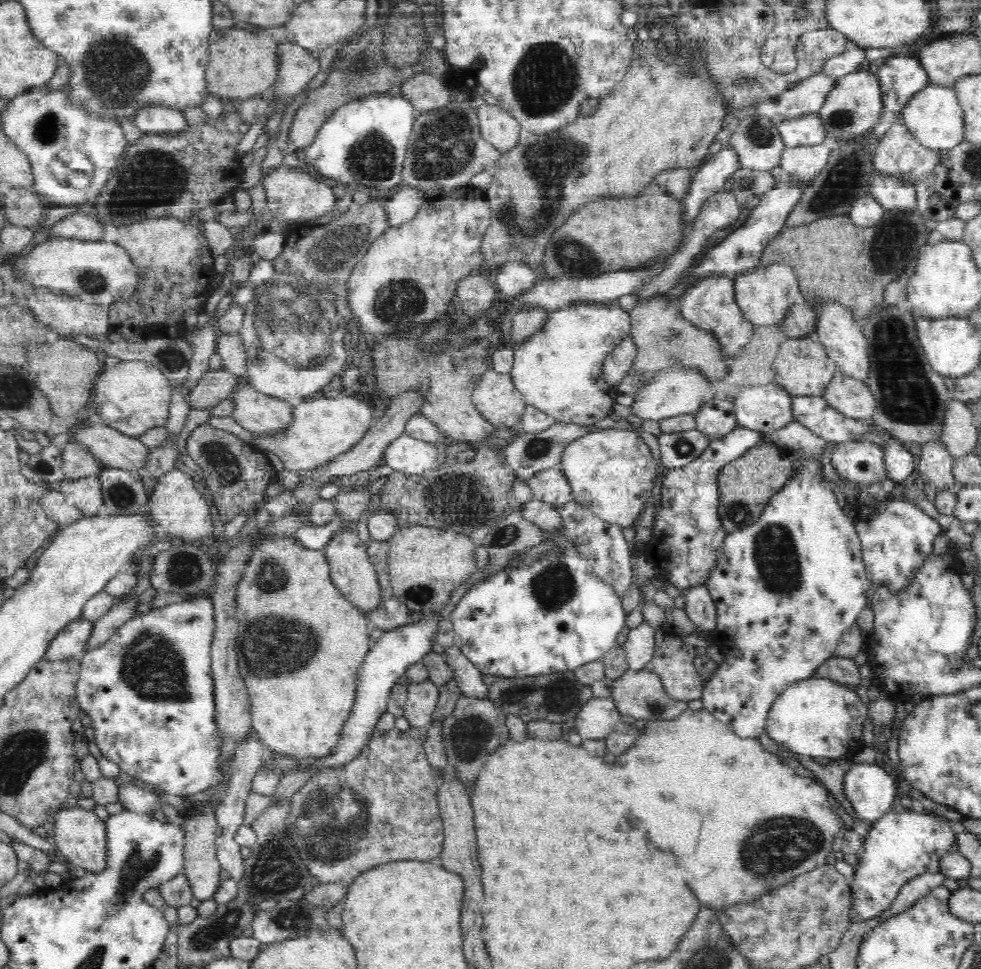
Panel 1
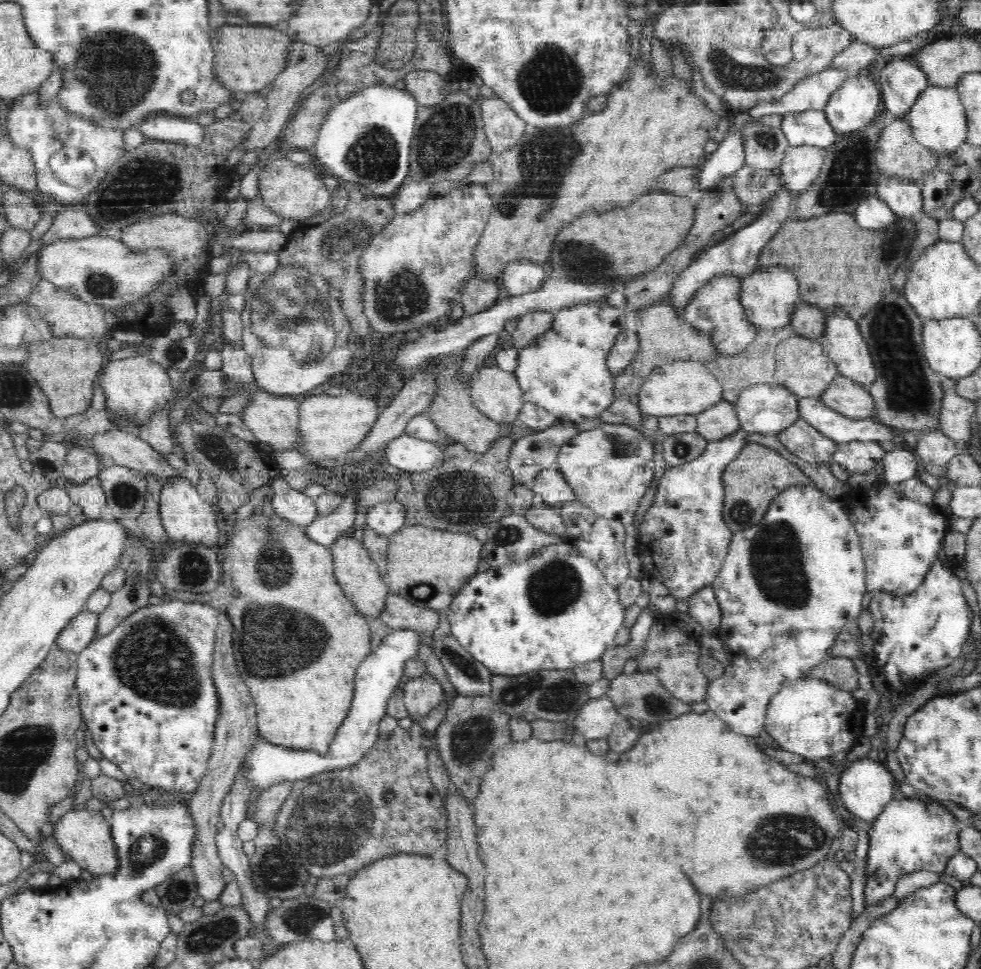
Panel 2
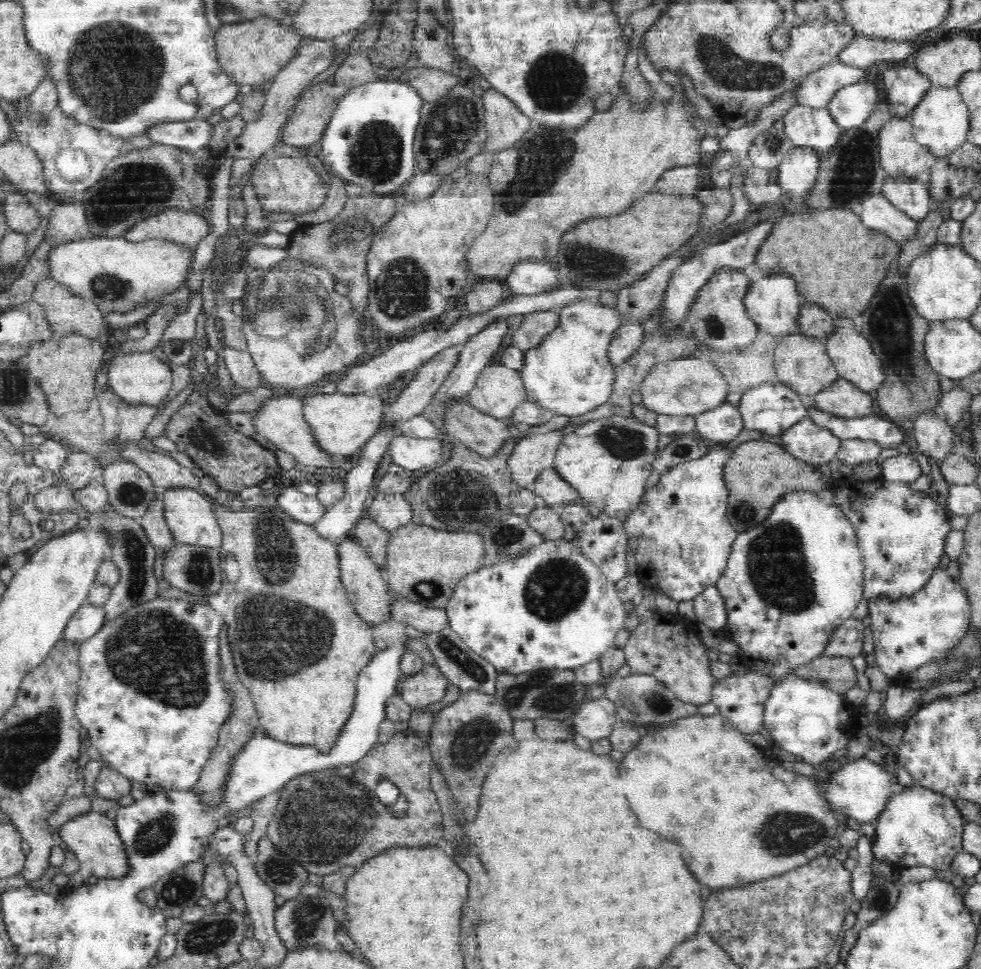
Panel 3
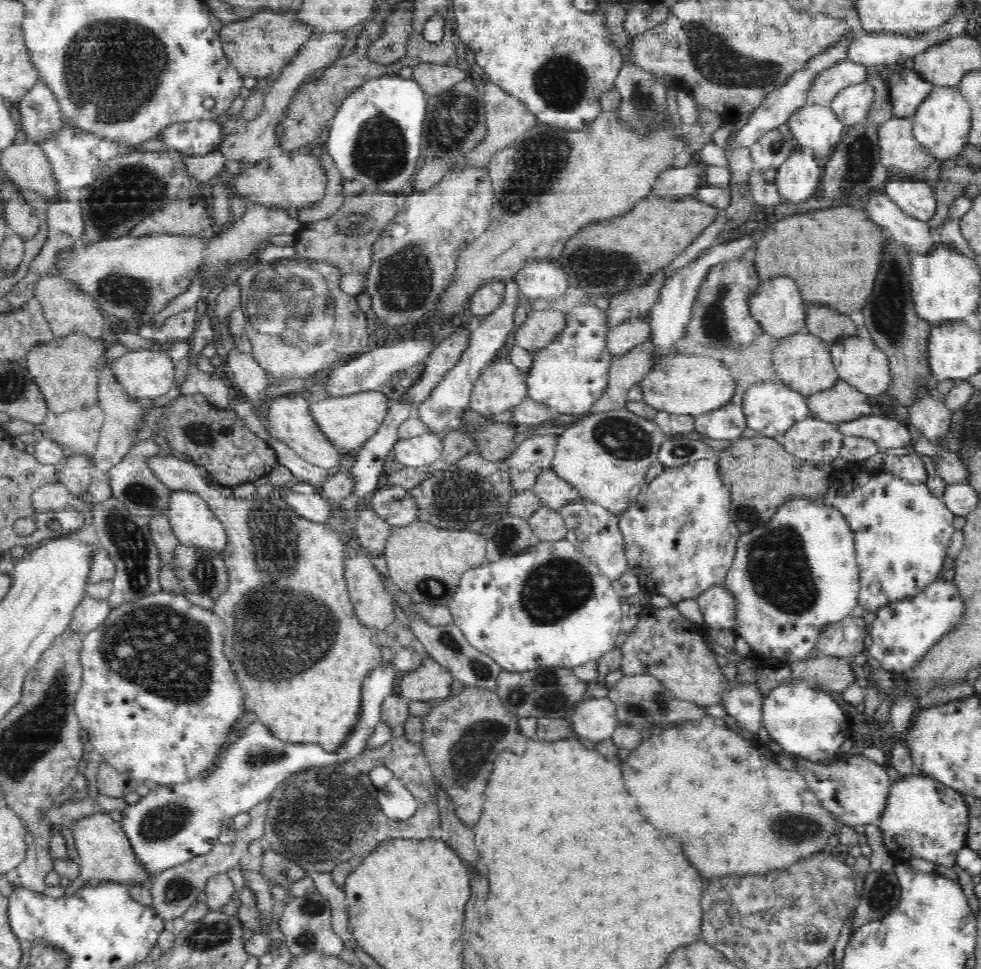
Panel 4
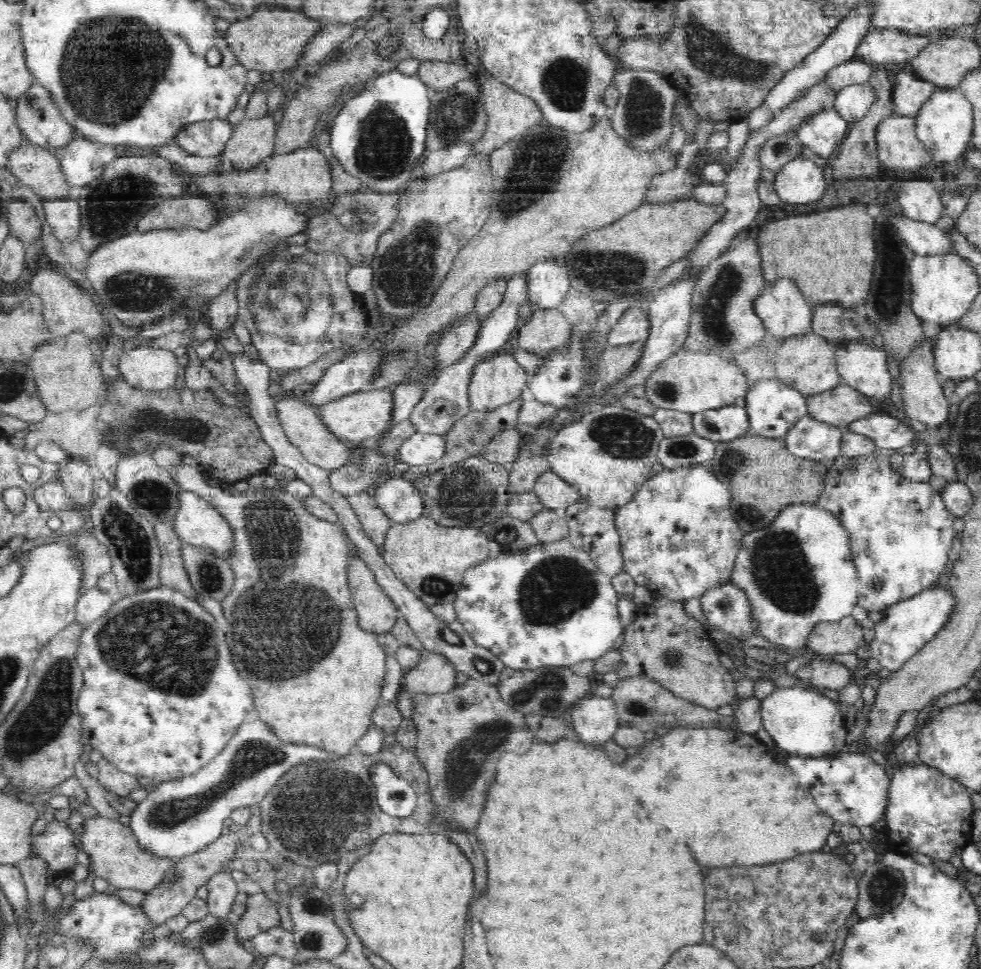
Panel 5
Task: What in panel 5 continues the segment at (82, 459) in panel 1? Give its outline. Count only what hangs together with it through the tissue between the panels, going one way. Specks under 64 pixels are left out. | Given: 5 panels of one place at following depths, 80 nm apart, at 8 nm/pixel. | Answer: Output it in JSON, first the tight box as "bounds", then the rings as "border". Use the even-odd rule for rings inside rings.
{"bounds":[58,459,95,512],"border":[[[72,459],[60,465],[58,474],[58,480],[64,485],[70,500],[75,506],[82,505],[85,512],[95,499],[95,494],[92,492],[94,477],[92,477],[91,469],[83,461]]]}

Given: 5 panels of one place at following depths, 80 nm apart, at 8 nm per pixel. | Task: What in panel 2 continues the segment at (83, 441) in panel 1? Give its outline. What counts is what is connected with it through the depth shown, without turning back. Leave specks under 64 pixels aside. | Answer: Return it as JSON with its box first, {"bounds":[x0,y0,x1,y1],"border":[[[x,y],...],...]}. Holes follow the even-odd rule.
{"bounds":[92,429,182,484],"border":[[[108,429],[102,433],[96,433],[93,436],[92,449],[99,456],[108,456],[112,458],[118,466],[126,466],[132,470],[142,471],[144,473],[155,474],[162,484],[172,480],[174,477],[182,474],[181,470],[176,470],[172,467],[167,459],[160,452],[156,452],[147,442],[138,438],[136,432],[128,433],[122,429]]]}

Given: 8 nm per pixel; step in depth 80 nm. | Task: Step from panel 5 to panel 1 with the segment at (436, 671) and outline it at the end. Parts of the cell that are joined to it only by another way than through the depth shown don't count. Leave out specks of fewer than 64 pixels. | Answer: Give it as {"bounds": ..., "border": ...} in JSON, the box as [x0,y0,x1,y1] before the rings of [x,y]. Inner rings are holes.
{"bounds":[403,680,439,731],"border":[[[430,680],[410,683],[403,716],[414,728],[425,731],[432,723],[432,714],[439,699],[439,688]]]}

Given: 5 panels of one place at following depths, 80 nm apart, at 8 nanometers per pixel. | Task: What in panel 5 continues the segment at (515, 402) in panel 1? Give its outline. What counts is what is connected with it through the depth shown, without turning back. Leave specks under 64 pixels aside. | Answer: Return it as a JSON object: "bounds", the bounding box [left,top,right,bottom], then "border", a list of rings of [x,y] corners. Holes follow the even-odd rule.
{"bounds":[470,354,529,411],"border":[[[498,354],[486,362],[478,362],[470,378],[470,408],[490,411],[521,398],[529,378],[512,354]]]}

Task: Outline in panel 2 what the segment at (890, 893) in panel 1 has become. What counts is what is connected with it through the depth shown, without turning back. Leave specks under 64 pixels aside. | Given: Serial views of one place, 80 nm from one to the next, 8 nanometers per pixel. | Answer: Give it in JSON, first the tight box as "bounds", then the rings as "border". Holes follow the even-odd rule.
{"bounds":[864,796,959,908],"border":[[[914,796],[905,797],[901,800],[892,800],[890,804],[874,820],[869,830],[869,849],[866,873],[866,884],[864,888],[865,908],[868,906],[878,906],[886,898],[895,894],[896,883],[902,876],[924,870],[942,874],[947,860],[959,851],[959,832],[956,827],[956,818],[952,813],[946,811],[938,803],[923,803],[916,800]]]}

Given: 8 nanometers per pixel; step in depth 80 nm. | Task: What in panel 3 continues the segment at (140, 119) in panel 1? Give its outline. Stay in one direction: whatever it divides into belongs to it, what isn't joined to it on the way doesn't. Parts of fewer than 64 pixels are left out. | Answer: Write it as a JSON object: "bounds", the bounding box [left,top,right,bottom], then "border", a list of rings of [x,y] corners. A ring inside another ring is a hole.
{"bounds":[146,119,212,151],"border":[[[194,119],[176,122],[152,124],[146,135],[152,143],[182,148],[188,151],[207,149],[212,126],[206,119]]]}

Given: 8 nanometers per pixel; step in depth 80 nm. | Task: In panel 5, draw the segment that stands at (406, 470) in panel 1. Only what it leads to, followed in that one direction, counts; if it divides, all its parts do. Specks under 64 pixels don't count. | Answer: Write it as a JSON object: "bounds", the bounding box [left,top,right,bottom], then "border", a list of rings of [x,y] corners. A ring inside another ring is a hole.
{"bounds":[396,432,445,466],"border":[[[415,432],[400,446],[396,457],[409,466],[430,464],[445,453],[445,437],[437,434]]]}

